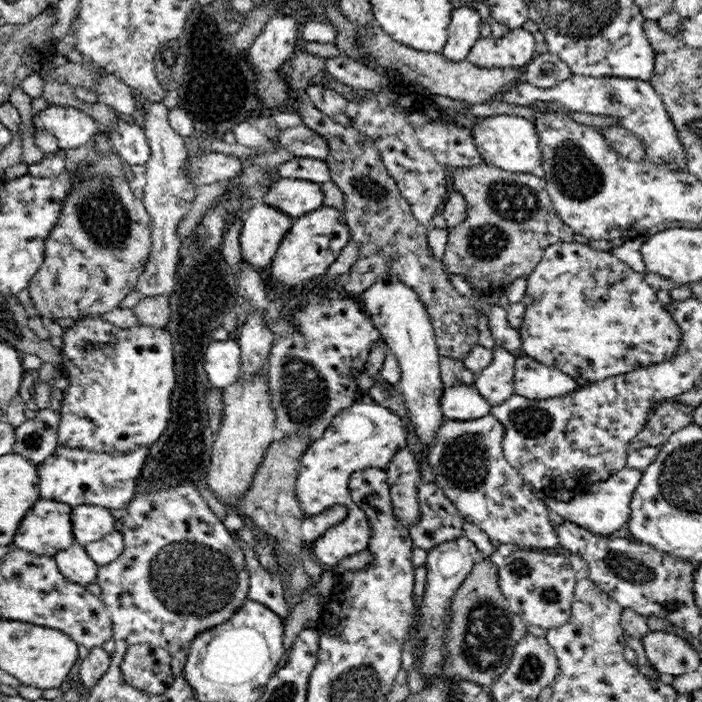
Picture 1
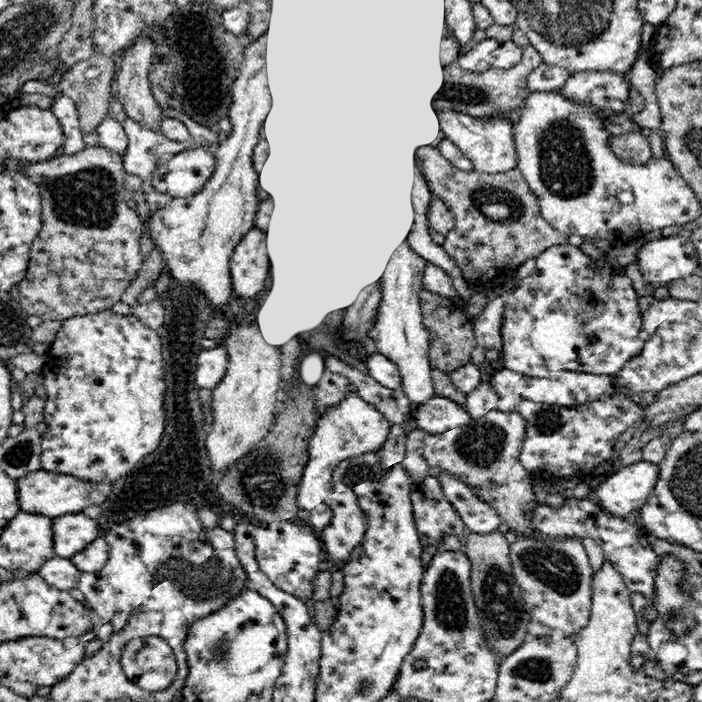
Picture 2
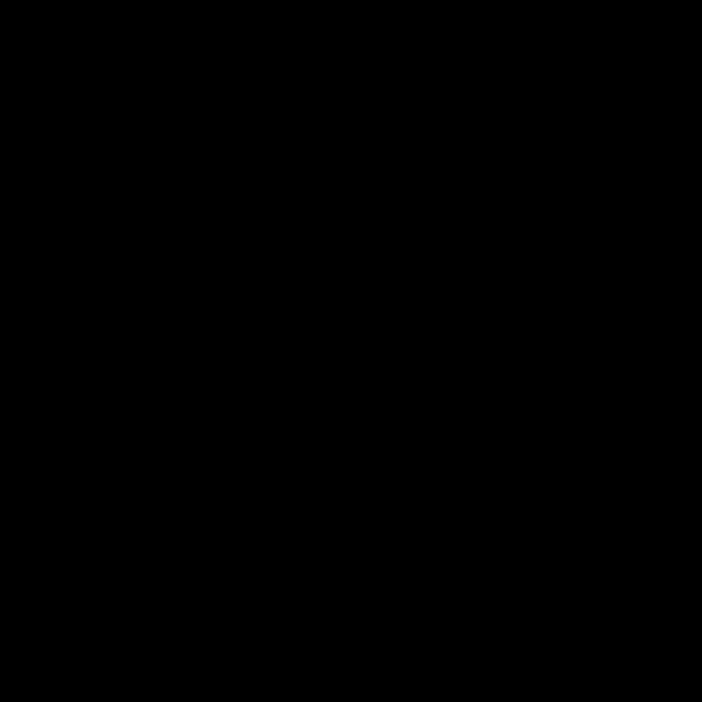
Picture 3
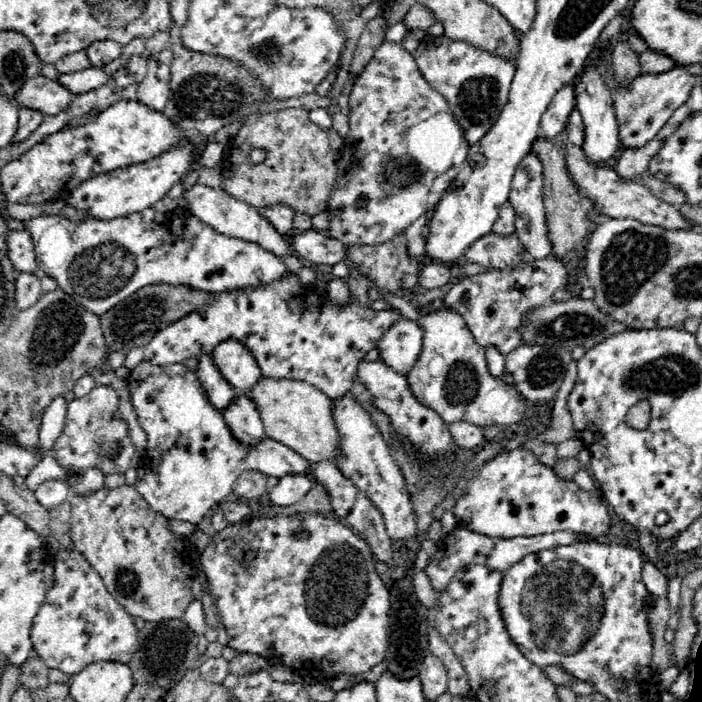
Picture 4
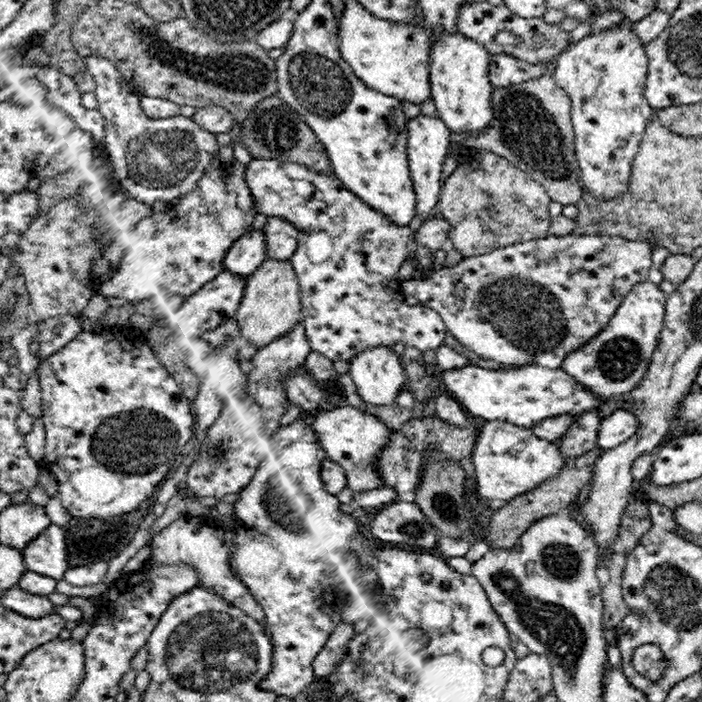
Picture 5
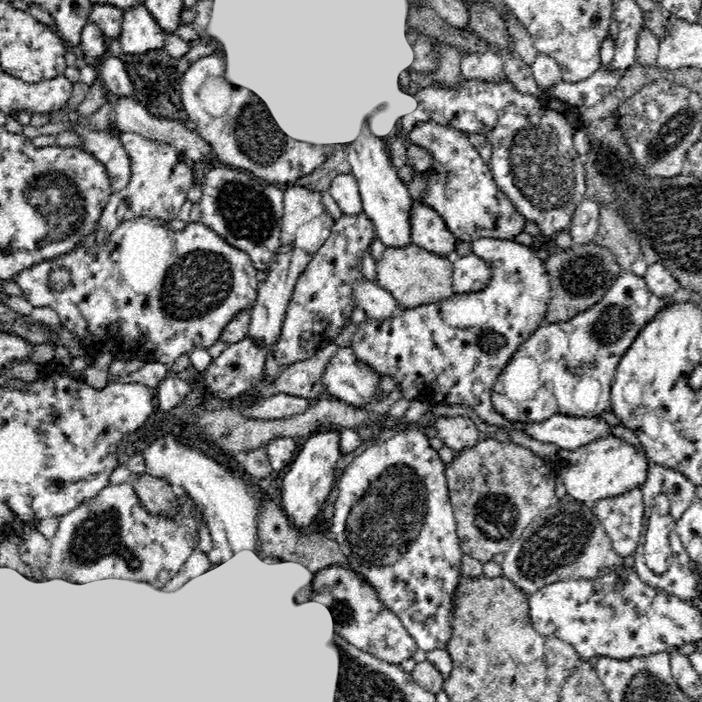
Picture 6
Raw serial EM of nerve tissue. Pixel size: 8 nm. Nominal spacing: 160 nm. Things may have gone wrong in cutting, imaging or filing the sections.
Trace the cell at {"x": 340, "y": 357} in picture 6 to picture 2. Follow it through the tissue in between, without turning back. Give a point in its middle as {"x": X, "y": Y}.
{"x": 352, "y": 428}

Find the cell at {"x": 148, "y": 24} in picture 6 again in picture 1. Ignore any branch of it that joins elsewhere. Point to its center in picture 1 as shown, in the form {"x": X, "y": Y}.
{"x": 91, "y": 523}

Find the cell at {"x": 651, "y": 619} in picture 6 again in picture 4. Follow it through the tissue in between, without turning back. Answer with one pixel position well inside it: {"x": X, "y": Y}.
{"x": 291, "y": 50}

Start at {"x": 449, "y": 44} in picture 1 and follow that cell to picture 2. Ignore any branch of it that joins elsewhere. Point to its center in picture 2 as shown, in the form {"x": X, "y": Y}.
{"x": 460, "y": 16}

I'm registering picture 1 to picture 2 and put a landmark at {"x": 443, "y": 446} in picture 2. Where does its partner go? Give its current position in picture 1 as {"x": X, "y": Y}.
{"x": 435, "y": 451}

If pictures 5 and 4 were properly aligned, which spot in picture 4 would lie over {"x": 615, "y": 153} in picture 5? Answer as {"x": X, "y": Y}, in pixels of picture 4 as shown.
{"x": 287, "y": 27}

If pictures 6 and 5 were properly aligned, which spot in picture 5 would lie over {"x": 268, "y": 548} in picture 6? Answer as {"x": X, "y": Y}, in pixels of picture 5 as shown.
{"x": 546, "y": 432}

